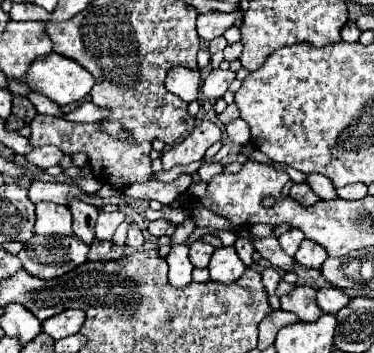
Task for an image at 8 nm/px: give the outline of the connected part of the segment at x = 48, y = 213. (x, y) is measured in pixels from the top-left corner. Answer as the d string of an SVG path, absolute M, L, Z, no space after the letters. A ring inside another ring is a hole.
M39 202L35 204L35 232L41 236L75 236L71 226L71 214L65 206L53 202Z

